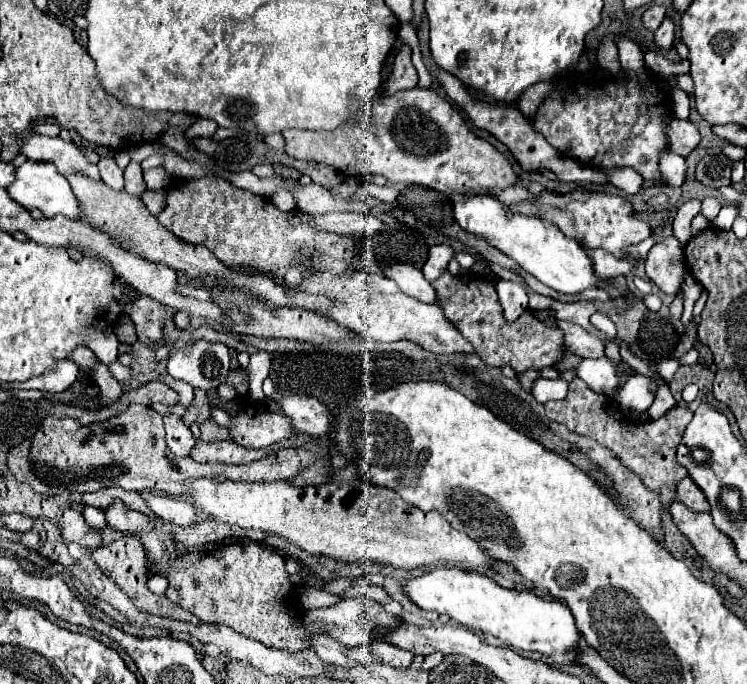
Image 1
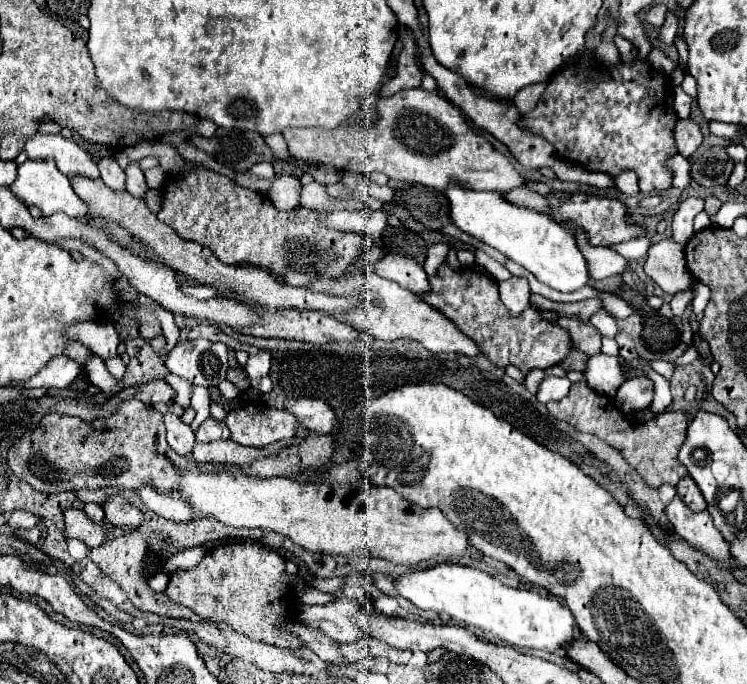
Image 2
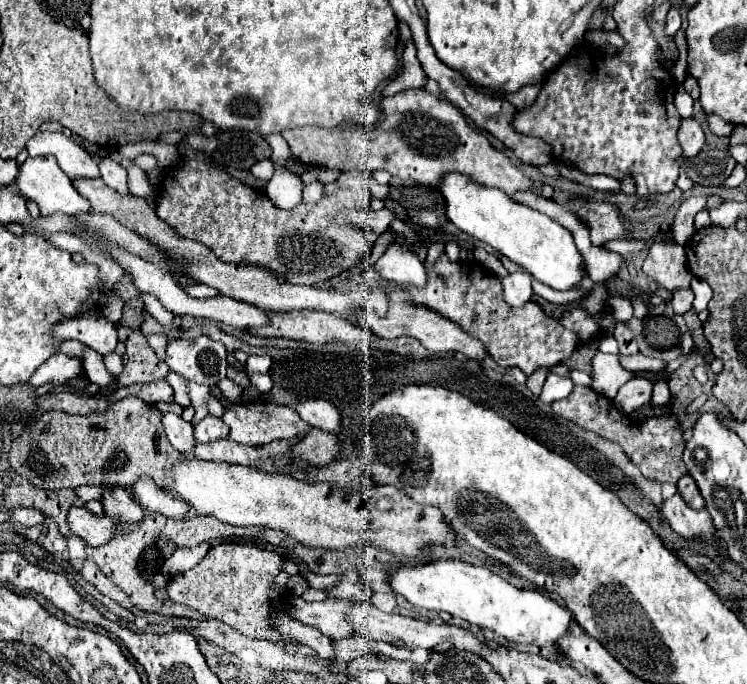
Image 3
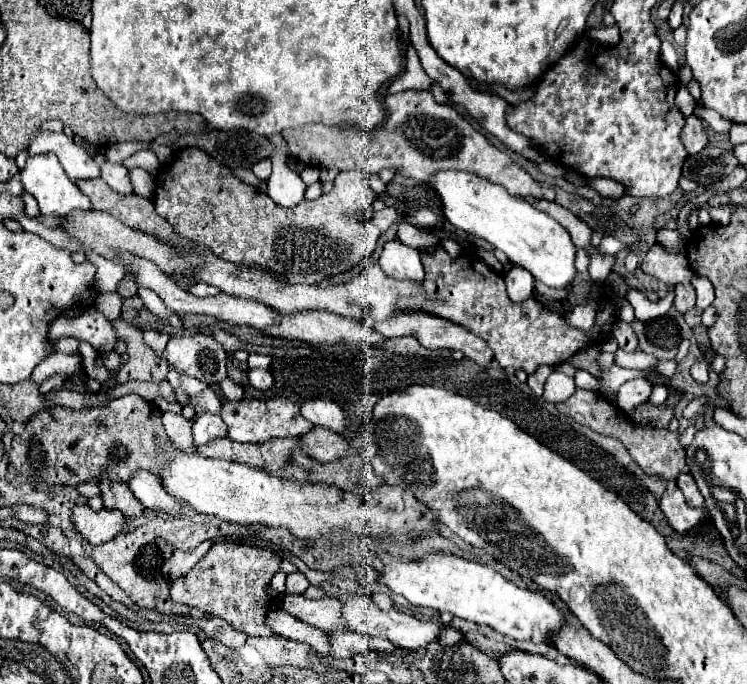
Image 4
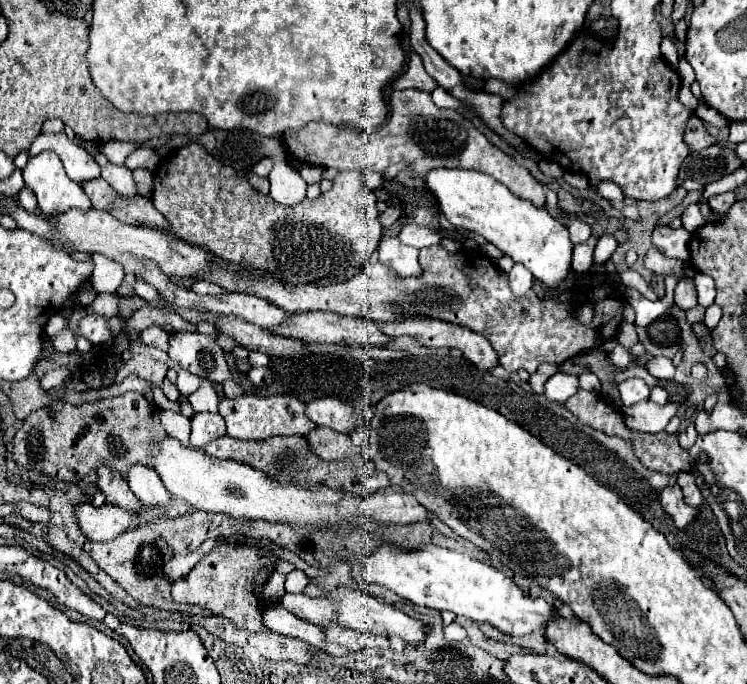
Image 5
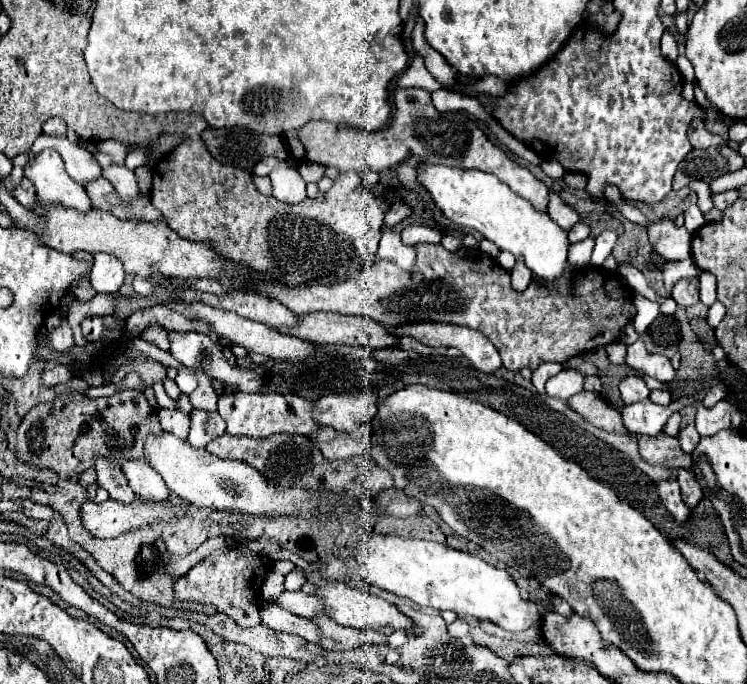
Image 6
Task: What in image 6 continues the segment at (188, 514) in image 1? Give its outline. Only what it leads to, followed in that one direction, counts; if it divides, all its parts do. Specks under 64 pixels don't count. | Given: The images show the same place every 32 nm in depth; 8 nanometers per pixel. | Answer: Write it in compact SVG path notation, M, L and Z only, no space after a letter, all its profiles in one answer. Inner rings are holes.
M124 460L124 474L136 496L146 500L164 500L170 490L146 460Z

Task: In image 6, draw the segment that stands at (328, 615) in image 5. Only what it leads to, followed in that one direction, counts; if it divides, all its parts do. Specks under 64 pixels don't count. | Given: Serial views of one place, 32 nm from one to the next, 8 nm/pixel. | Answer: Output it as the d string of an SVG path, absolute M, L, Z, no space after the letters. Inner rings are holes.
M284 590L274 602L280 604L282 608L286 608L288 612L296 612L296 616L314 618L318 612L324 612L324 608L320 608L320 600L316 600L314 596L308 596L304 592Z

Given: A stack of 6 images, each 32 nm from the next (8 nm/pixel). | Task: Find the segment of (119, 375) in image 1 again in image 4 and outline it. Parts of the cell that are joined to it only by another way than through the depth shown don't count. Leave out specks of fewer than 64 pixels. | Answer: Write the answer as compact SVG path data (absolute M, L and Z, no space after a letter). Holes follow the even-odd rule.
M111 351L109 353L111 354L105 354L105 356L103 357L103 363L108 371L117 373L122 365L121 356L115 351Z

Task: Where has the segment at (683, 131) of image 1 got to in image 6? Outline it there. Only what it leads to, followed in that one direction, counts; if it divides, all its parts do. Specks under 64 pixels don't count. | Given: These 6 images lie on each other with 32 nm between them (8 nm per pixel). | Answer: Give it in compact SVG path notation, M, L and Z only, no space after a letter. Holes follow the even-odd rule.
M694 120L692 128L690 128L690 140L694 148L710 148L710 146L720 146L720 144L728 144L728 140L724 136L718 134L710 134L704 128L702 120Z

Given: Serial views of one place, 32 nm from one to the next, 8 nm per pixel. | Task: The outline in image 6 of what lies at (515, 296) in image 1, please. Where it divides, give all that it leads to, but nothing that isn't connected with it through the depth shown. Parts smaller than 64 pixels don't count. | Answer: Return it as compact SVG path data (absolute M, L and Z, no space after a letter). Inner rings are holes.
M518 258L518 260L516 260L516 266L512 268L512 286L522 292L522 288L528 288L530 280L532 280L530 268L524 264L522 258Z

